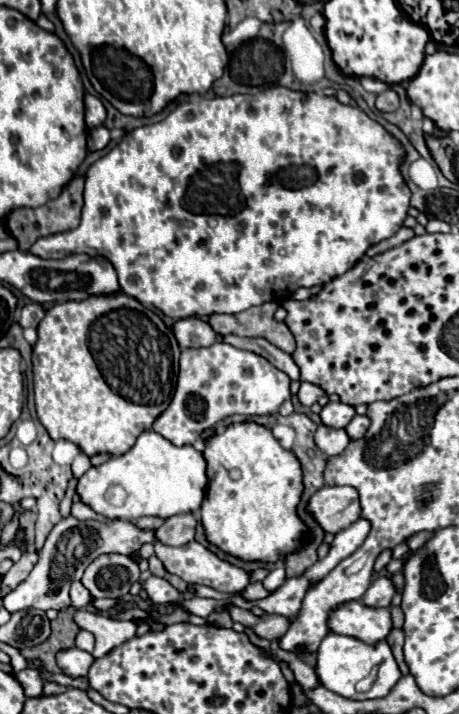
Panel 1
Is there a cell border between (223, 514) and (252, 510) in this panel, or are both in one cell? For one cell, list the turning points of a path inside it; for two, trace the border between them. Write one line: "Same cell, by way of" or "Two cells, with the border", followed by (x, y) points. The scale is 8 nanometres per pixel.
Same cell, by way of (239, 503)

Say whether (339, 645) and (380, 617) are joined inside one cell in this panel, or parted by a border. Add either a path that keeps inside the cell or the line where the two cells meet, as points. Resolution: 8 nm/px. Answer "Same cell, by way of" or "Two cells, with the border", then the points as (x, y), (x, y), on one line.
Two cells, with the border (331, 631), (336, 634), (343, 634), (344, 636), (353, 636), (371, 645), (386, 640)

